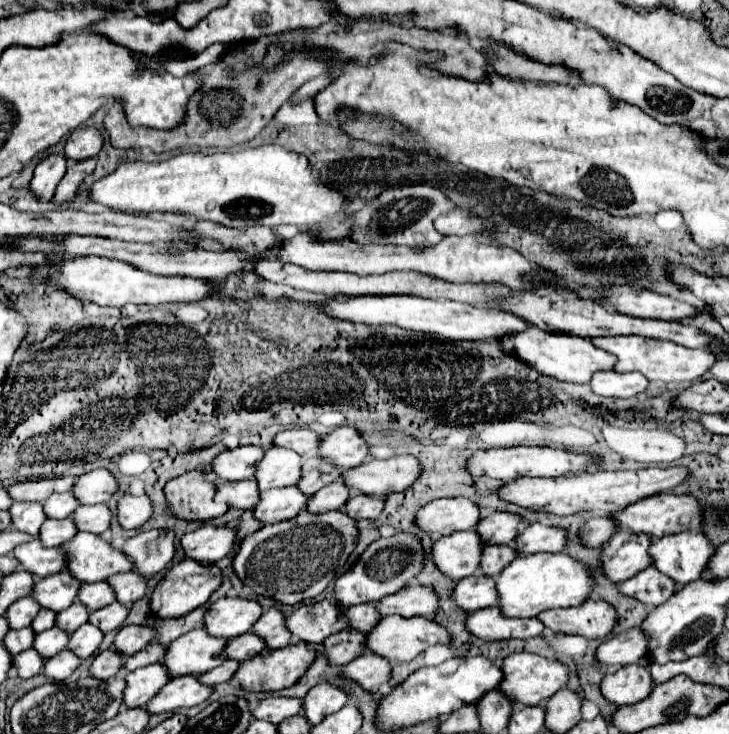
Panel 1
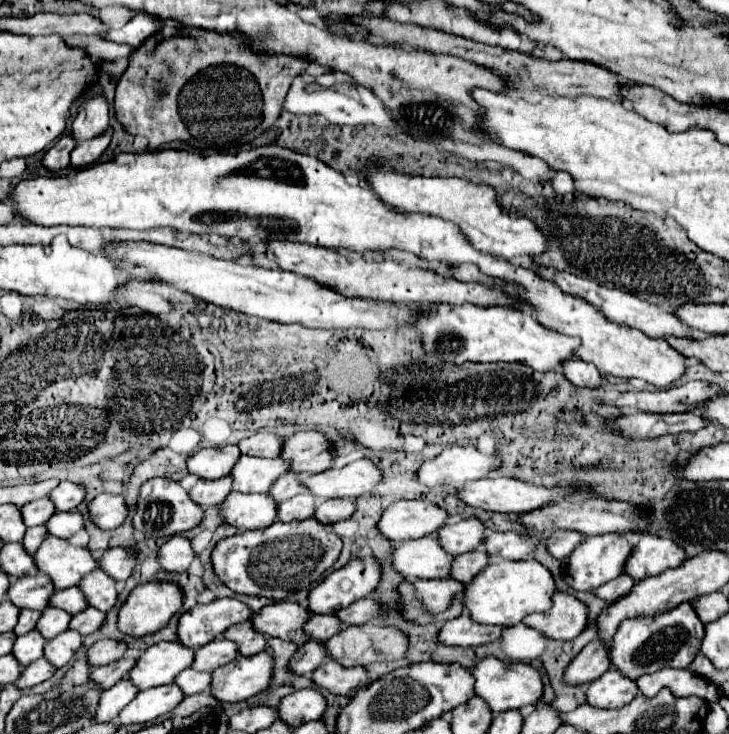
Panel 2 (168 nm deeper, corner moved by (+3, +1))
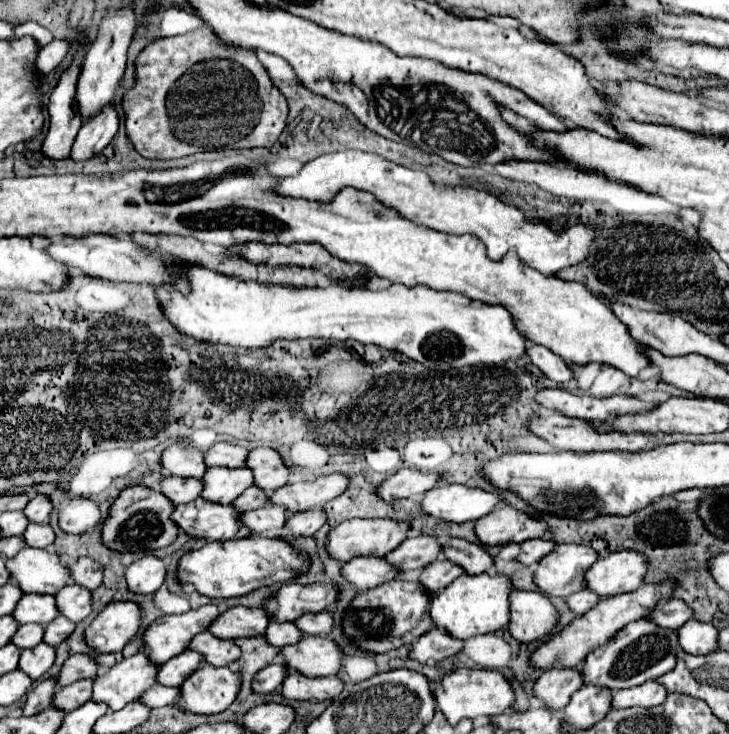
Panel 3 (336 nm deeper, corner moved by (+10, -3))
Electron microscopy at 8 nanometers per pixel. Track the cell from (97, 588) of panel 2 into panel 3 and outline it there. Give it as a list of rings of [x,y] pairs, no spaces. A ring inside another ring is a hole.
[[[78,583],[62,587],[62,591],[58,591],[56,595],[56,603],[60,613],[76,623],[92,613],[92,593]]]

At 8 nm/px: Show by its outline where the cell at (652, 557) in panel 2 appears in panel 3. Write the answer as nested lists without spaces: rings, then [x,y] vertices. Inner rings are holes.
[[[616,551],[598,559],[586,573],[588,589],[602,599],[618,593],[636,591],[648,573],[650,561],[642,551]]]

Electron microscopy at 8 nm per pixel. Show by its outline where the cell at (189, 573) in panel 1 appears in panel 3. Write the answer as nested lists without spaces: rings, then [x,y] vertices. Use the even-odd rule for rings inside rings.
[[[112,601],[86,629],[86,643],[100,653],[122,651],[122,647],[136,637],[138,629],[140,607],[134,601]]]

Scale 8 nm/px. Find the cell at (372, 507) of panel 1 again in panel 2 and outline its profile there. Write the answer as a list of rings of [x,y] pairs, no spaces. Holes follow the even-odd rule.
[[[327,499],[317,505],[313,517],[327,525],[327,523],[337,523],[343,519],[349,519],[355,511],[355,503],[351,499]]]

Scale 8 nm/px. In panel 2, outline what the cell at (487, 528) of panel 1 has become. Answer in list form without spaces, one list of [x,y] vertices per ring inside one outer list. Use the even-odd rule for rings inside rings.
[[[463,519],[455,525],[441,527],[435,537],[439,539],[441,547],[451,555],[461,555],[467,551],[477,549],[485,537],[485,525],[479,519]]]

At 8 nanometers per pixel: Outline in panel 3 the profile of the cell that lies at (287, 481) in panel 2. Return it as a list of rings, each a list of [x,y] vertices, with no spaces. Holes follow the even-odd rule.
[[[254,485],[254,487],[248,487],[248,489],[234,501],[234,507],[238,507],[240,511],[250,511],[250,509],[266,507],[268,503],[270,503],[268,493]]]

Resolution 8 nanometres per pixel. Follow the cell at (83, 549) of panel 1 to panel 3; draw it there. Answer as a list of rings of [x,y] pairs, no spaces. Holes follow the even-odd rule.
[[[24,547],[16,557],[6,559],[6,567],[24,593],[56,595],[72,579],[68,565],[60,561],[58,553],[38,547]]]

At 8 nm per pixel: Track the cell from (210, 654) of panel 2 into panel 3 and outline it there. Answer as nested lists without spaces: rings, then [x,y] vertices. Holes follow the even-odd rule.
[[[184,651],[182,655],[160,665],[158,683],[168,687],[180,687],[180,683],[186,681],[186,675],[192,675],[202,665],[204,665],[204,655],[200,655],[198,651]]]

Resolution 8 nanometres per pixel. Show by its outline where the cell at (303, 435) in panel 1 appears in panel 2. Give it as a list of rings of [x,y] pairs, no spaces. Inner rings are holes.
[[[255,433],[237,443],[241,455],[251,455],[251,457],[279,457],[281,445],[283,439],[273,433]]]

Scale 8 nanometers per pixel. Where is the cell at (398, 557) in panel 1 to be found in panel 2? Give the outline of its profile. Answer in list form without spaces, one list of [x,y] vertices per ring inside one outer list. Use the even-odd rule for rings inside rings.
[[[373,557],[351,559],[309,591],[307,607],[311,613],[335,613],[353,601],[369,597],[379,583],[379,575],[381,567]]]

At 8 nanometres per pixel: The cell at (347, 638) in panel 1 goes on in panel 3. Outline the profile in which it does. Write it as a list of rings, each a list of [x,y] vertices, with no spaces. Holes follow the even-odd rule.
[[[272,663],[256,673],[256,677],[252,681],[252,689],[258,693],[272,693],[284,683],[286,673],[288,673],[288,669],[284,667],[284,663]]]

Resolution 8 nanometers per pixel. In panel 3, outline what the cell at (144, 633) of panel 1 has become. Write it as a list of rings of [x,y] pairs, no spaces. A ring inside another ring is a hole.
[[[74,653],[64,661],[60,675],[58,675],[58,683],[60,687],[64,687],[78,679],[96,677],[96,671],[98,671],[98,663],[88,653]]]

